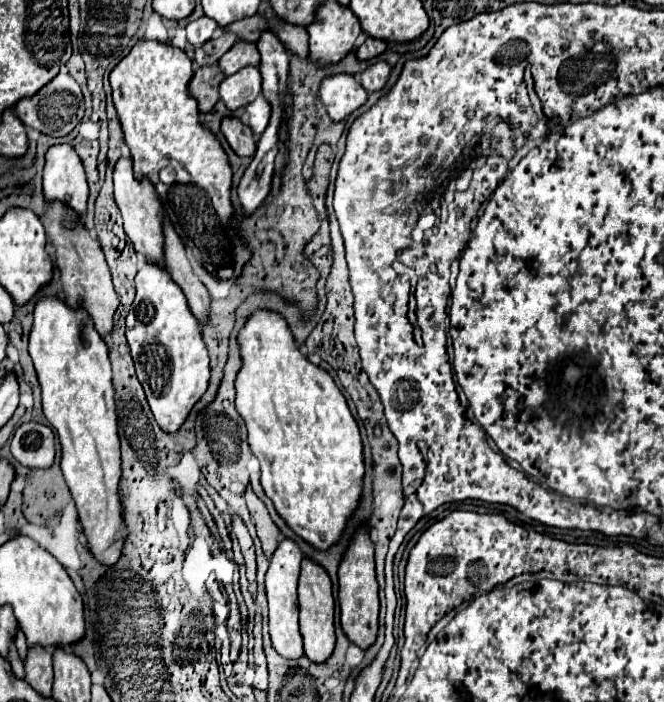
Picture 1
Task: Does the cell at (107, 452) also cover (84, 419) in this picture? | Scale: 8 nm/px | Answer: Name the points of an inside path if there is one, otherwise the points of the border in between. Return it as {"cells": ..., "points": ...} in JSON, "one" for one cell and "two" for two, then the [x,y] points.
{"cells":"one","points":[[99,441]]}

